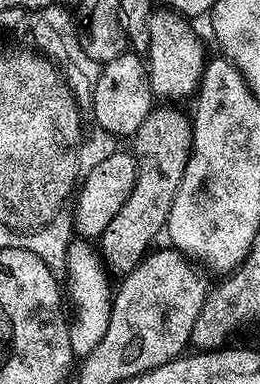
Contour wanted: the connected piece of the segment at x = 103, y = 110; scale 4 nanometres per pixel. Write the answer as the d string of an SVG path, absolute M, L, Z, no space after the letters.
M127 51L99 68L92 93L94 122L111 137L115 139L133 138L140 123L144 123L144 119L155 108L154 104L156 104L156 98L150 89L148 65L139 54Z

